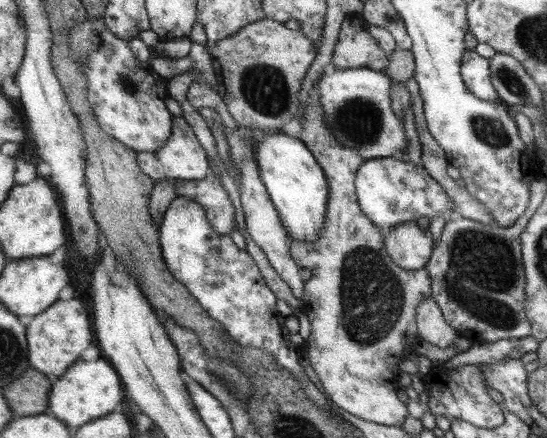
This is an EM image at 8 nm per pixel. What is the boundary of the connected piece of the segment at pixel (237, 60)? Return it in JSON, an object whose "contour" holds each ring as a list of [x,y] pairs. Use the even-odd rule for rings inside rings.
{"contour":[[[265,17],[220,40],[209,52],[216,73],[216,87],[238,125],[278,129],[300,114],[299,91],[318,55],[303,30],[292,30]]]}

